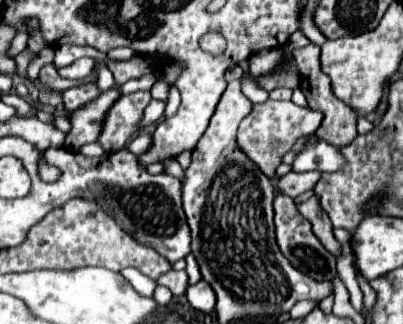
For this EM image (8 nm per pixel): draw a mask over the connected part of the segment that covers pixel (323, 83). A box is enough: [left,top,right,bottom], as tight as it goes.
[292,44,358,152]

